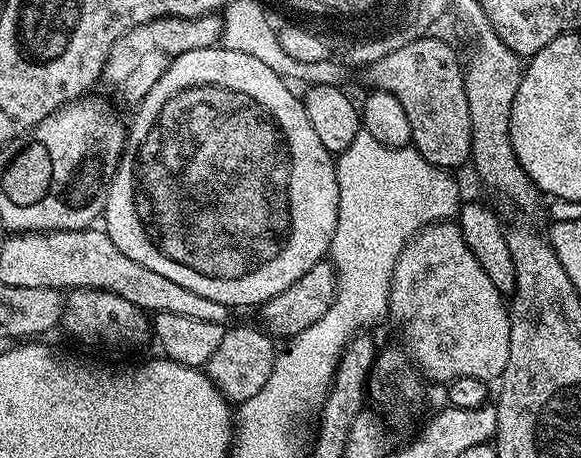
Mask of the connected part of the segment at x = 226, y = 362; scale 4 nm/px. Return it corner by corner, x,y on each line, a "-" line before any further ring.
258,325
255,326
235,326
232,330
231,327
224,329
221,344
215,349
213,356
209,356
205,367
205,373
211,383
231,404
238,404
257,396
257,392
265,388
265,380
269,380
275,367
277,346
274,344
276,343
266,330

